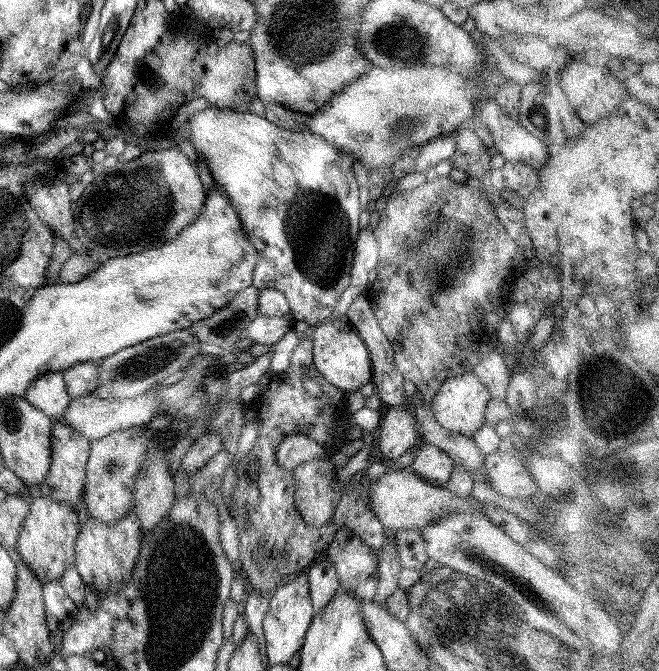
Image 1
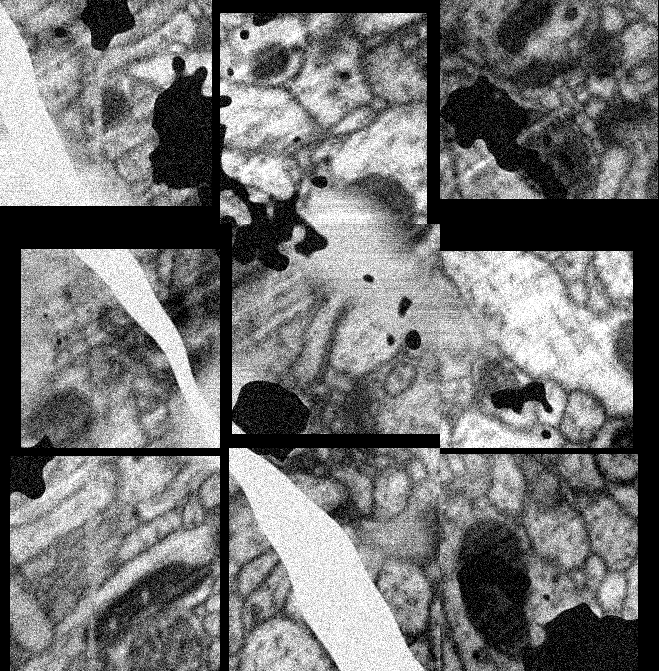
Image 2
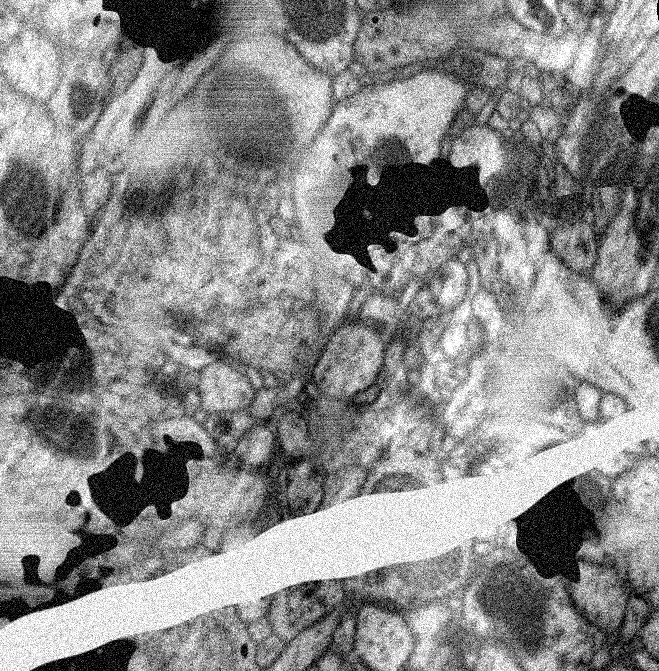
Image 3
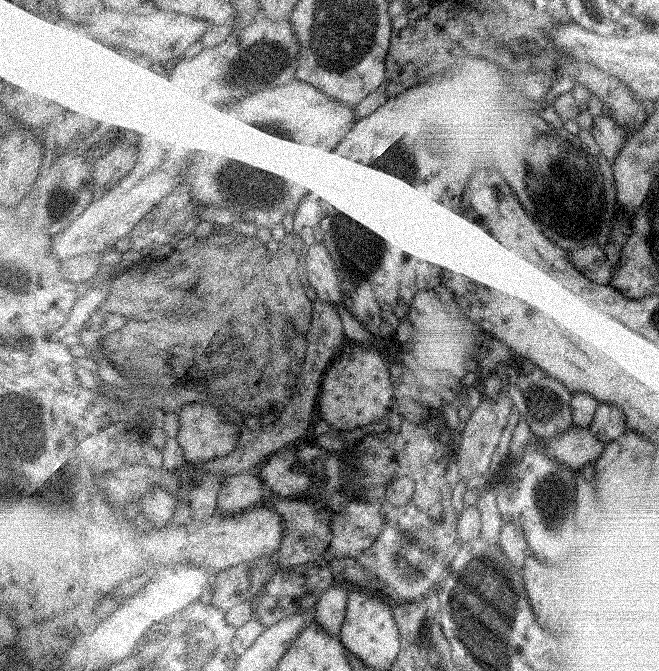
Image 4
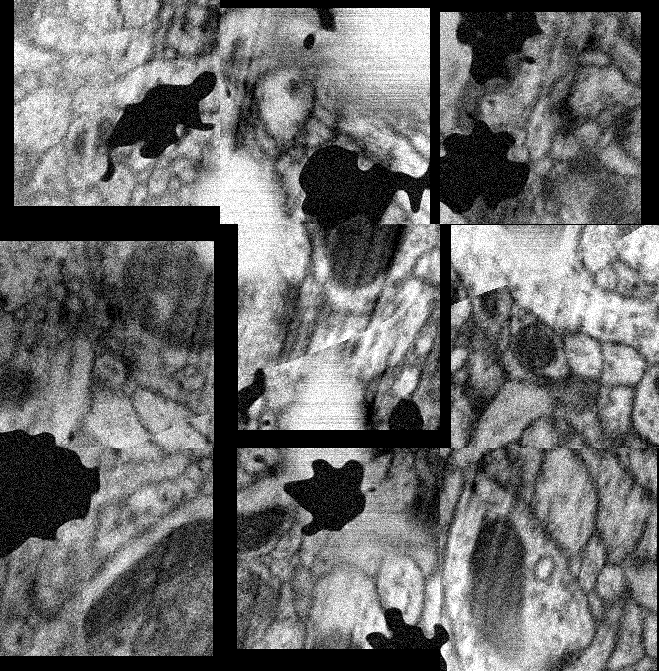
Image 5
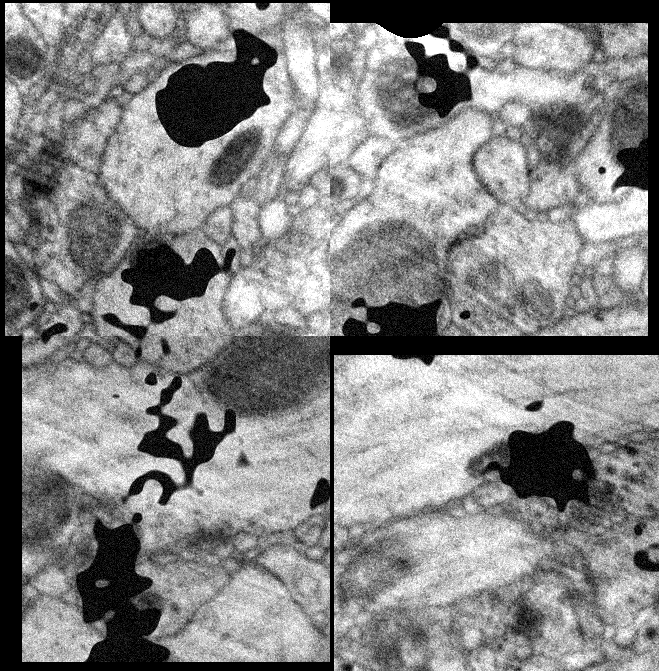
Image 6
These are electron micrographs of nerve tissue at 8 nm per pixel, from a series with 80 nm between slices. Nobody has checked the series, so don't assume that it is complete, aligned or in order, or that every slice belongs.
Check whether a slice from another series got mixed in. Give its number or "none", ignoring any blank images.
6

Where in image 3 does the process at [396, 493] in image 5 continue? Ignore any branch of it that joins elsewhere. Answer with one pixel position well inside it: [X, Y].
[344, 487]

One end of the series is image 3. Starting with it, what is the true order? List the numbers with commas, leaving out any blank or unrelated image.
3, 4, 1, 2, 5

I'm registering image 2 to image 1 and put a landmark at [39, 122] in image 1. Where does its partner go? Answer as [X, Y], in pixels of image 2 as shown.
[645, 69]

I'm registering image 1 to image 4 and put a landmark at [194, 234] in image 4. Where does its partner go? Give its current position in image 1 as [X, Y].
[445, 170]

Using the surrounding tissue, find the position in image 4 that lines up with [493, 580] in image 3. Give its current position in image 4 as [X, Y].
[465, 590]

